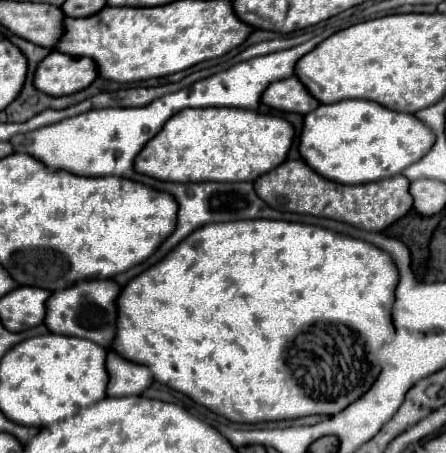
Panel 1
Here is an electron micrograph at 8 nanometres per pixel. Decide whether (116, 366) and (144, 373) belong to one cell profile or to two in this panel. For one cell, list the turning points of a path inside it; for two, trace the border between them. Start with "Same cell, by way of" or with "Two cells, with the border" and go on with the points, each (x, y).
Same cell, by way of (137, 371)

